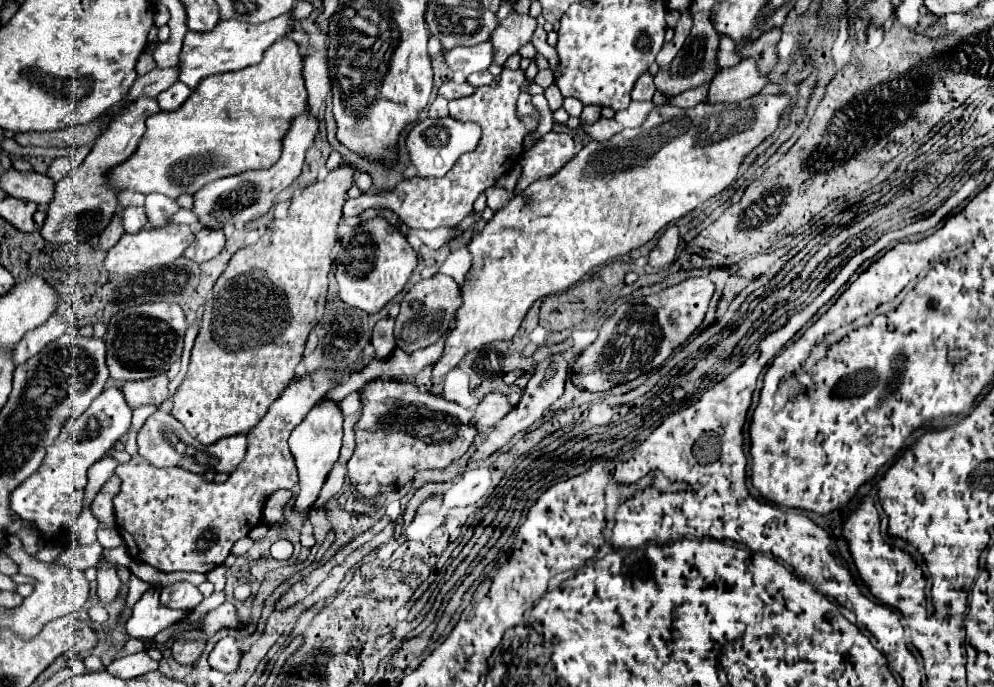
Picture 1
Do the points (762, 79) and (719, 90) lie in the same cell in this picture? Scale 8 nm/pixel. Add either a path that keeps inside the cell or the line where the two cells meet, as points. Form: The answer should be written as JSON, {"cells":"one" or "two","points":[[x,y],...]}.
{"cells":"one","points":[[740,82]]}

